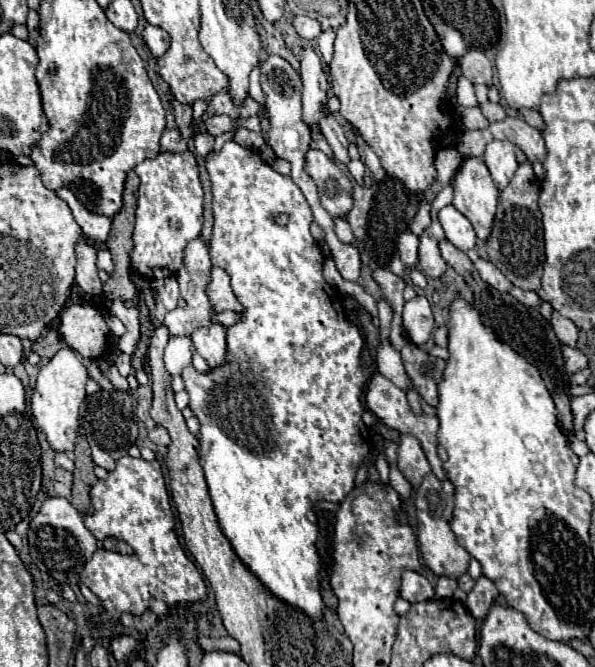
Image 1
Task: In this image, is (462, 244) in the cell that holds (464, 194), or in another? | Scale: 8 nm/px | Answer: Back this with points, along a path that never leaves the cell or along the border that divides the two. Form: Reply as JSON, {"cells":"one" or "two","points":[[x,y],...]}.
{"cells":"two","points":[[452,204],[471,222],[479,242]]}

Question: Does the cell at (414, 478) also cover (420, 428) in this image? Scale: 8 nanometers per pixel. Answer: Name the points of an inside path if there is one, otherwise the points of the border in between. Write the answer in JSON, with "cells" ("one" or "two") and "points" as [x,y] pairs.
{"cells":"two","points":[[401,435],[411,435],[419,440],[419,444],[421,444],[421,448],[423,448],[423,452],[431,465],[432,473]]}

